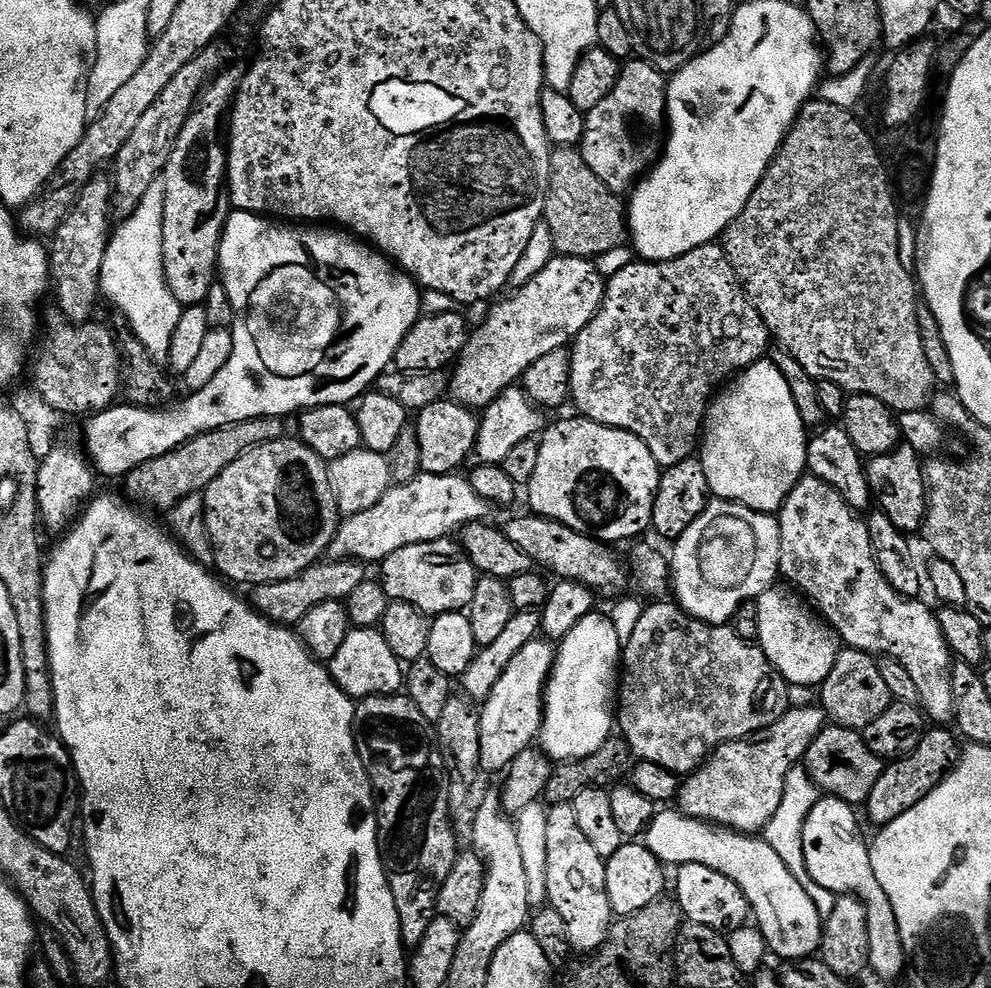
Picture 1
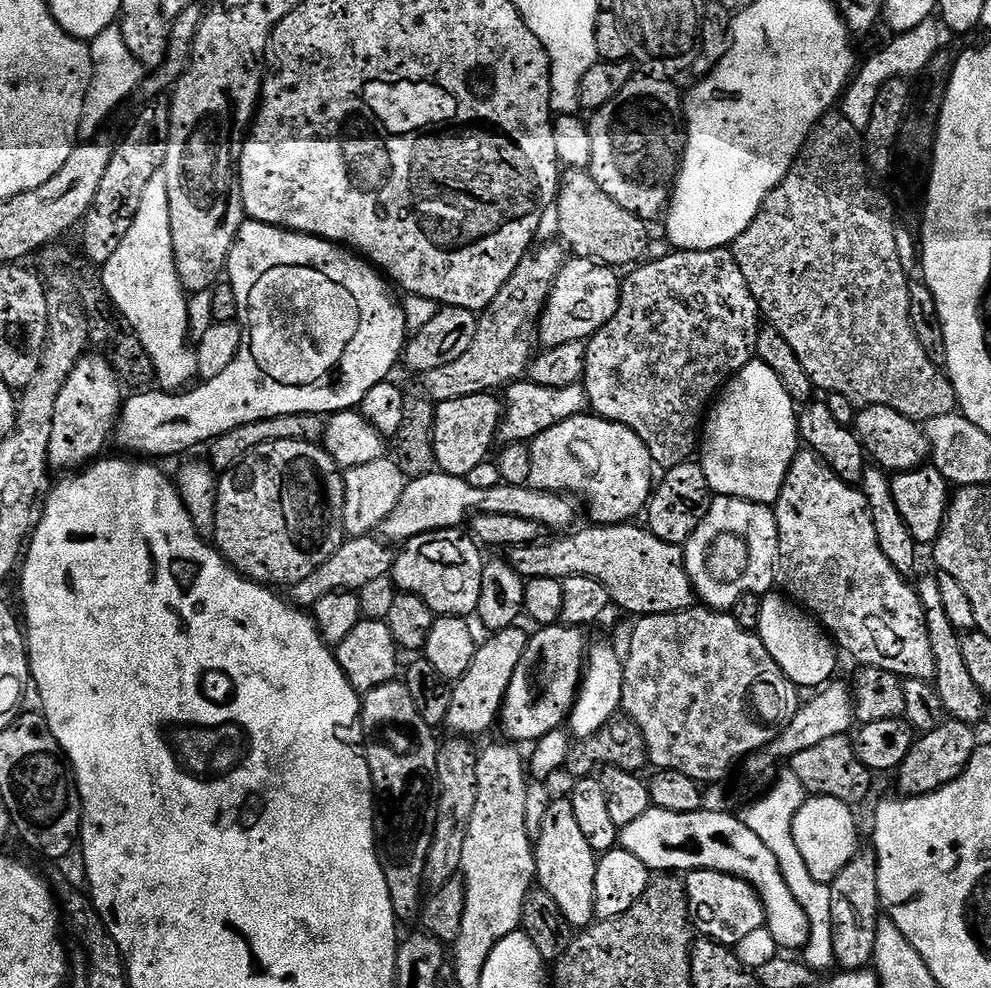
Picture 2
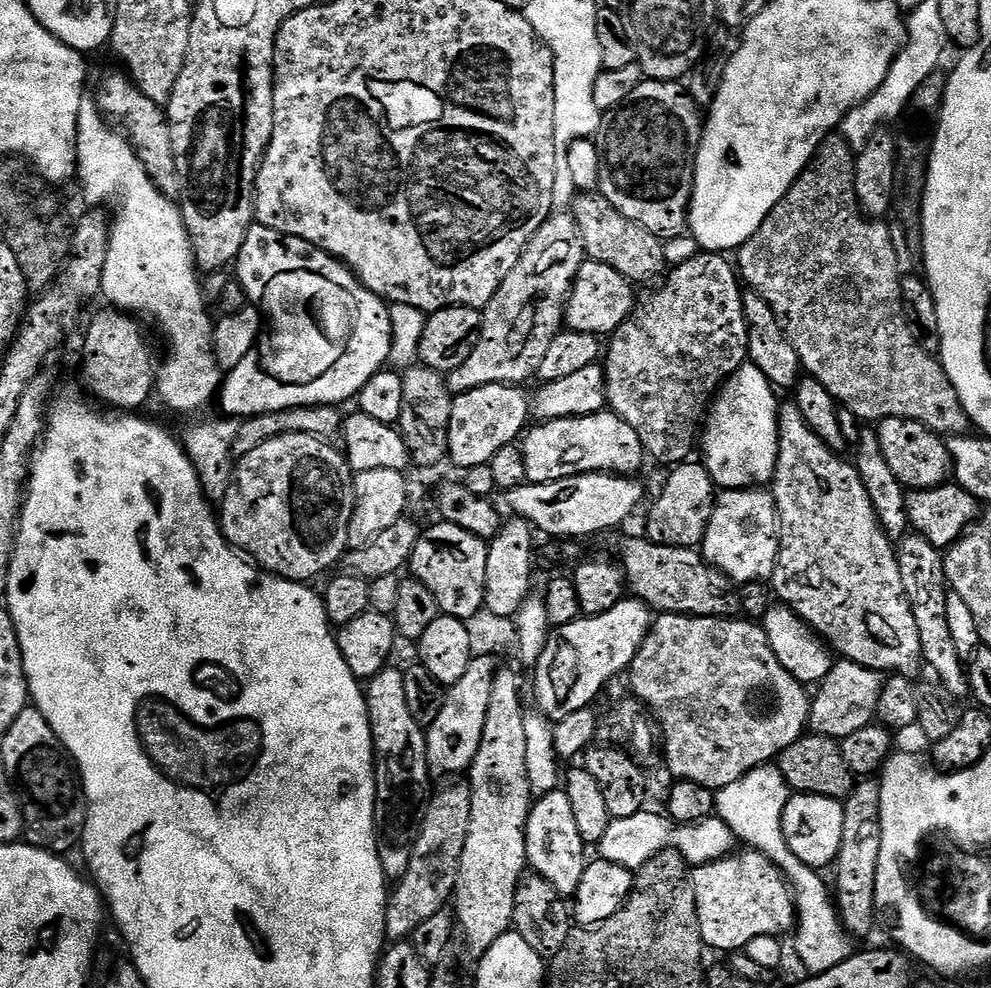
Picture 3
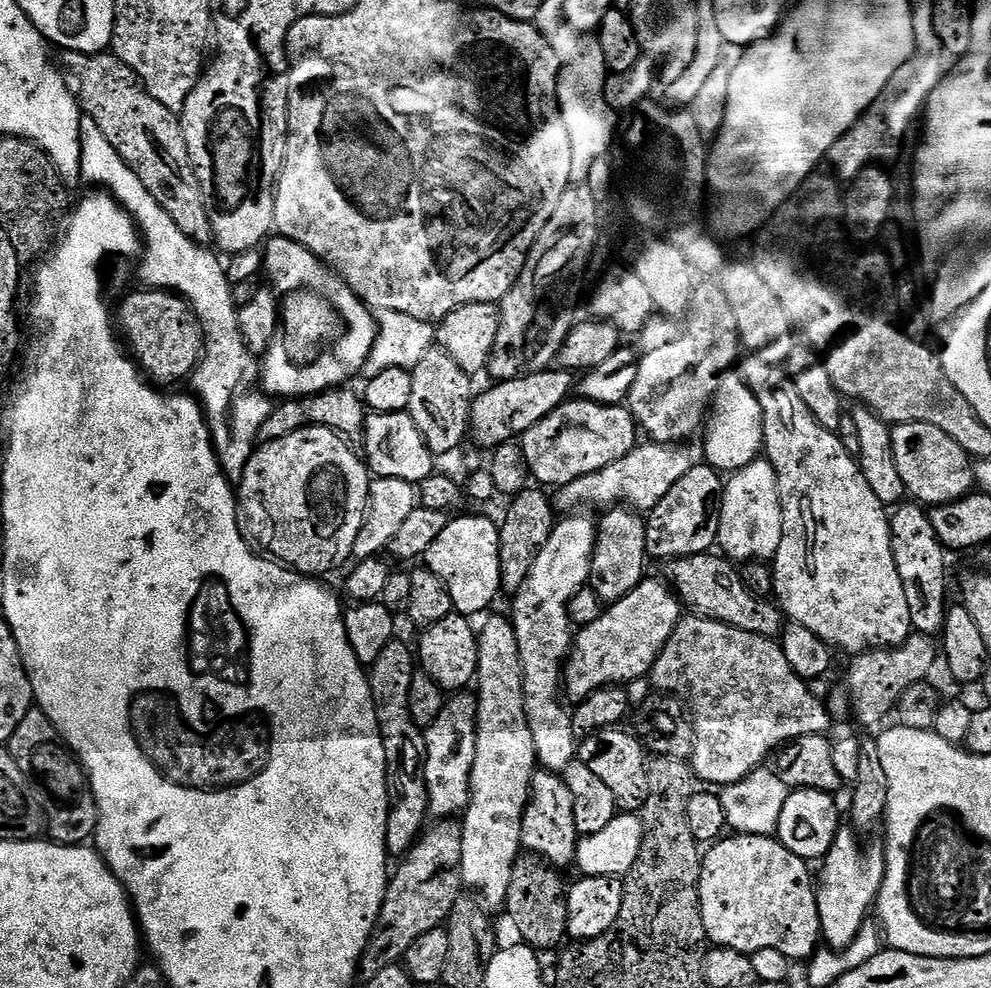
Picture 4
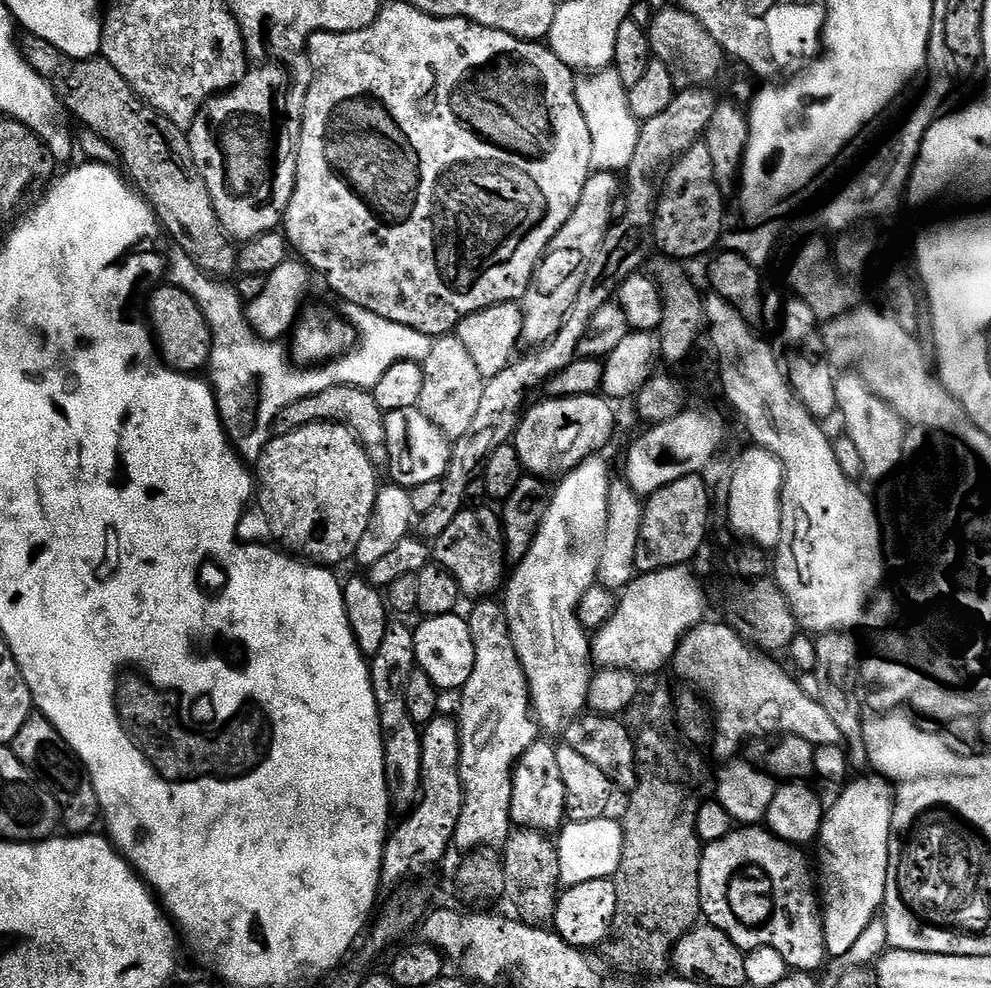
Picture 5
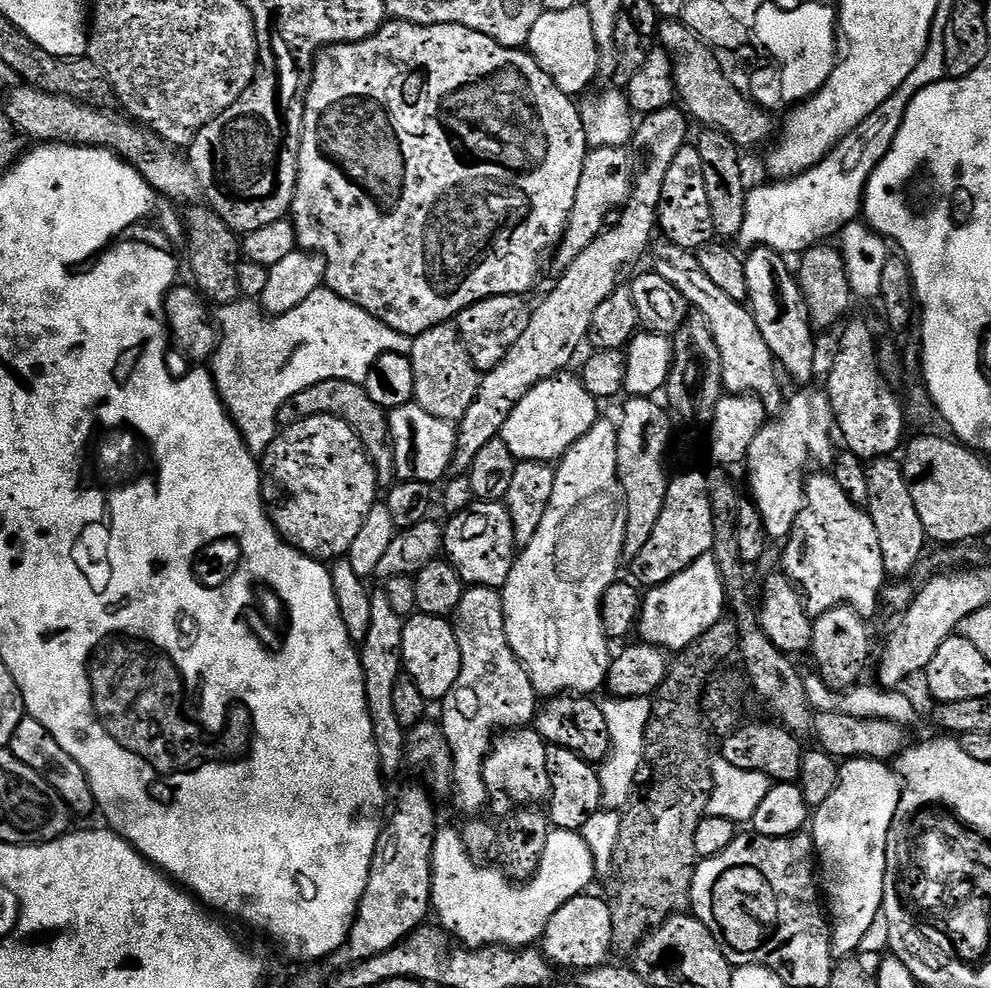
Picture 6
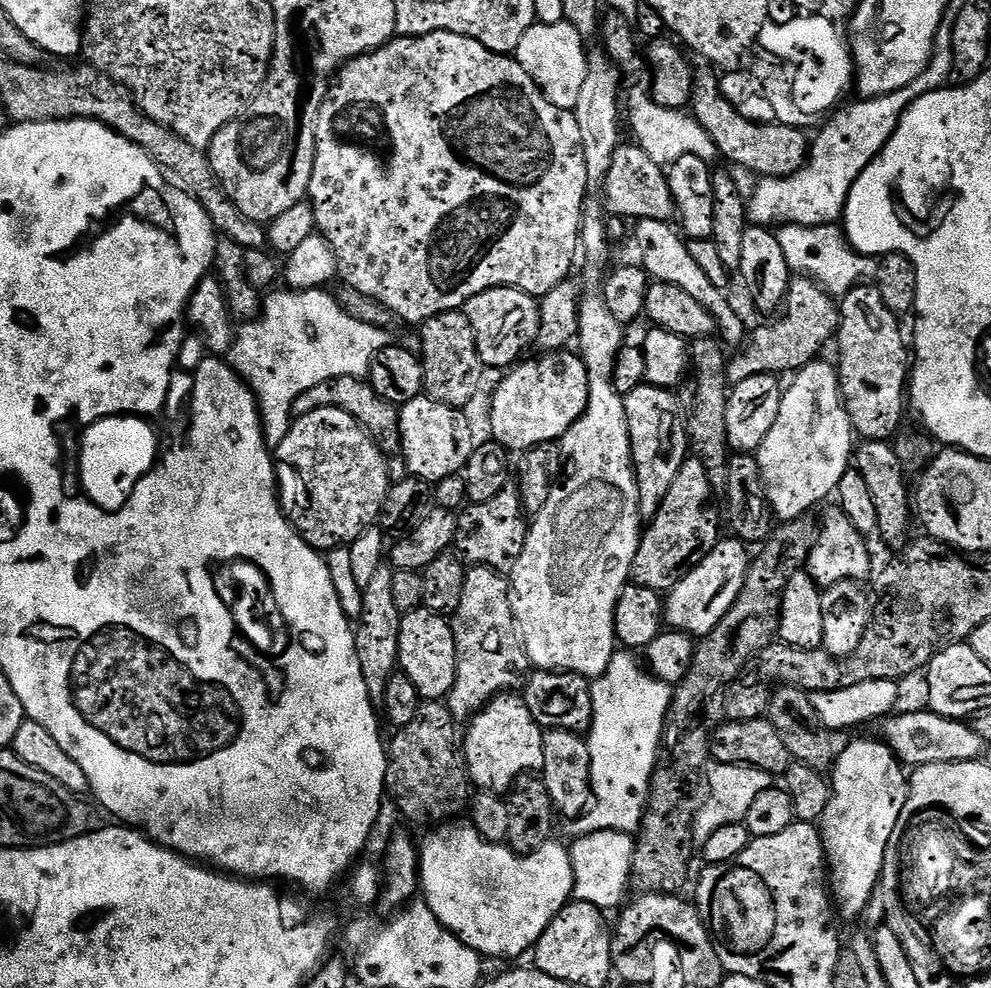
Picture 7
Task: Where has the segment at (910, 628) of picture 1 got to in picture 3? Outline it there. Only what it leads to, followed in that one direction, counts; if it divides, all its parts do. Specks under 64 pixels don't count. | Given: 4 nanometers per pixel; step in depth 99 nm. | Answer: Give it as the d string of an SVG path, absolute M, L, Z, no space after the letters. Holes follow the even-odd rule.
M794 402L780 404L780 457L776 463L776 474L772 477L770 491L776 500L776 513L780 515L780 553L776 559L776 568L772 571L770 577L775 599L779 603L793 608L837 653L840 651L839 655L843 659L852 660L867 668L873 668L875 672L881 674L899 674L911 677L912 671L918 666L921 667L922 664L920 655L922 642L918 642L918 622L914 622L910 602L904 593L902 574L898 570L893 541L888 533L881 530L880 524L876 520L874 506L870 502L870 494L866 494L866 486L862 486L862 478L858 474L855 463L848 461L847 464L830 445L822 442L822 438L818 438L818 434L814 434L814 430L810 430L810 426L802 418L802 414Z

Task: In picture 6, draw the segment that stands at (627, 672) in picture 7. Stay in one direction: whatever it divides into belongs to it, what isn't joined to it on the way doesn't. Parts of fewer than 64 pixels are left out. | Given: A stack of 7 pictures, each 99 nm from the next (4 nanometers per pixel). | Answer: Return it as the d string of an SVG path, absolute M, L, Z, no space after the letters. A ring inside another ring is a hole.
M639 696L638 698L609 699L609 704L603 705L606 726L610 730L612 750L607 760L599 765L600 785L604 791L603 807L608 810L620 810L633 799L632 787L636 784L636 767L644 760L644 735L648 729L648 720L652 716L652 700Z

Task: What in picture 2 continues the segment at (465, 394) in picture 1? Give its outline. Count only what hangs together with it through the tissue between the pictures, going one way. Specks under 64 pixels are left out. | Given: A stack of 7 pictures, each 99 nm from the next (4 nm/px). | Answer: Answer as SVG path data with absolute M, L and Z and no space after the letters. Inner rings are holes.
M572 258L552 284L548 302L540 315L538 340L543 347L562 346L562 342L587 341L618 310L622 280L617 269L596 260Z

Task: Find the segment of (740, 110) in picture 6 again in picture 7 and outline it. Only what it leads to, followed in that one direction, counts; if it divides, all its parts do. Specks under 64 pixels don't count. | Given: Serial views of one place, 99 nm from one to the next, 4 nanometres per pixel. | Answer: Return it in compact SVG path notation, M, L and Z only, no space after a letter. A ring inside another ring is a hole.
M715 71L704 72L695 77L692 85L692 102L690 105L691 115L710 134L710 138L716 144L717 153L721 157L732 163L736 168L750 170L757 177L766 176L793 176L804 167L810 155L809 137L804 137L805 133L798 128L791 128L788 124L769 122L770 124L755 124L755 119L749 118L740 112L735 105L723 96L720 89L720 77Z

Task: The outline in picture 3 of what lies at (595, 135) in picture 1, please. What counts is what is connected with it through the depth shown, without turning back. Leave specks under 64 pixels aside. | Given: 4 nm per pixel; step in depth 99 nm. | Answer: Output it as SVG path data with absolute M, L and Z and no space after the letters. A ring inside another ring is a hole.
M645 78L620 107L612 109L603 121L600 146L599 195L605 196L630 222L638 222L661 242L676 240L689 231L688 209L692 206L692 191L696 181L696 159L704 137L702 109L694 102L683 83L675 80Z

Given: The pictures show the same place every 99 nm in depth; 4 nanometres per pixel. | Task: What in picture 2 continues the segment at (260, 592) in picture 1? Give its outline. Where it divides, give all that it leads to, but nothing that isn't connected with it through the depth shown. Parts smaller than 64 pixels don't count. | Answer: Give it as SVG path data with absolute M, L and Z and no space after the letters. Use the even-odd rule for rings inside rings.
M379 535L357 536L345 539L344 544L310 578L302 578L302 582L291 585L291 603L301 610L310 610L318 602L318 598L326 598L331 592L359 593L362 586L367 586L373 580L392 575L392 567L396 561L397 549L389 541Z

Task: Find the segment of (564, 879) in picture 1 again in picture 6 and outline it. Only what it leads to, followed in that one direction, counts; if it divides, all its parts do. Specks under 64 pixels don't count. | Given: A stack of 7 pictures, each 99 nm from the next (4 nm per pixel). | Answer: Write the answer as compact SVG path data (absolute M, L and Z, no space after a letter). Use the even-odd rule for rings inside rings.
M532 726L518 728L493 739L492 749L484 760L484 781L488 787L491 811L511 814L517 808L543 805L551 797L548 750L549 745Z

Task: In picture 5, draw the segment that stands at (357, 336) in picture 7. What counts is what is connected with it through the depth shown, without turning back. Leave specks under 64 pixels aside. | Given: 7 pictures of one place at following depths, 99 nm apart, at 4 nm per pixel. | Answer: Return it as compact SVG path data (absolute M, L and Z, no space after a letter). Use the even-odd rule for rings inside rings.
M176 250L173 253L173 256L169 255L166 260L167 279L174 287L186 290L186 294L190 294L190 298L194 298L194 302L198 302L198 306L212 331L212 349L206 365L206 373L208 372L209 376L207 379L210 381L213 395L216 396L216 409L220 411L220 421L224 424L224 433L233 445L241 446L240 444L246 443L247 440L258 439L260 432L267 433L281 410L290 406L290 402L298 402L298 398L310 398L310 394L322 394L322 390L330 390L330 386L354 386L371 390L378 382L378 378L382 378L382 374L390 366L403 360L423 361L428 352L430 338L426 334L402 326L398 322L390 322L365 308L348 304L346 320L354 329L355 335L356 332L360 335L360 341L352 349L349 347L343 354L319 366L297 366L290 359L289 349L285 345L283 348L283 343L264 340L252 331L248 325L245 301L241 300L231 283L221 282L219 279L206 275L198 266L194 266L194 262L185 252Z

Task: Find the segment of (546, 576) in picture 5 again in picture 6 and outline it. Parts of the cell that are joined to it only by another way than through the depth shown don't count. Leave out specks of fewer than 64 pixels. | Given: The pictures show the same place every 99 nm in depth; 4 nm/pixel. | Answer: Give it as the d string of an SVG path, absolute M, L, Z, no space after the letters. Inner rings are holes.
M604 418L597 419L593 428L578 442L574 442L572 449L562 457L556 468L554 478L554 498L542 518L542 526L538 526L538 534L530 538L530 542L519 549L516 563L510 570L510 578L506 578L502 589L504 598L504 625L506 626L506 638L508 645L514 650L514 654L520 659L532 680L537 693L541 697L551 698L561 694L596 694L599 688L605 687L608 678L608 666L610 663L610 641L602 626L602 614L600 603L611 584L615 584L621 575L620 564L624 560L624 539L626 538L626 498L624 487L618 478L618 438L616 437L617 425Z

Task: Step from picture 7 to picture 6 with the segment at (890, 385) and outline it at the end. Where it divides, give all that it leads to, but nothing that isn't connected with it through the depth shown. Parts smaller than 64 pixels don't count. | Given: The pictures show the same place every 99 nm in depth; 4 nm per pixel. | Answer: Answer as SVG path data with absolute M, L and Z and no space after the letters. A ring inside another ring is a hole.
M864 320L847 321L848 329L840 336L840 353L832 360L826 391L832 403L834 424L840 428L843 447L854 453L861 462L878 460L901 451L905 443L904 405L901 397L888 389L880 364L876 361L876 336Z

